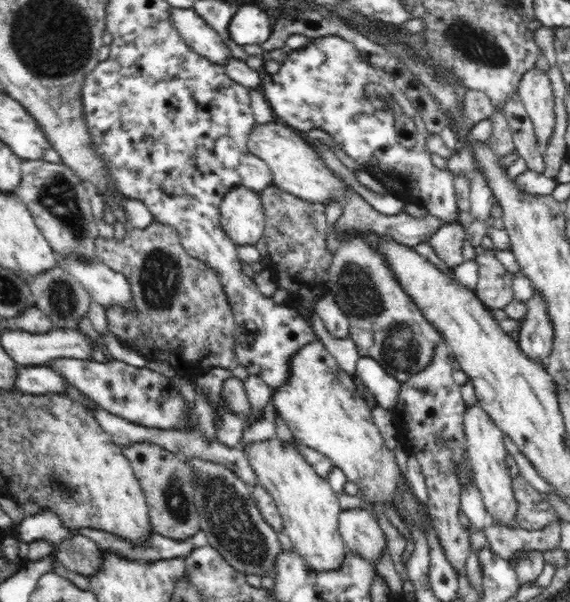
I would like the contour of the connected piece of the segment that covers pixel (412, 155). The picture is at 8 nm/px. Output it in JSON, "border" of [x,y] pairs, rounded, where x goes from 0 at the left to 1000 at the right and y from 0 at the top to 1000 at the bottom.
{"border":[[[588,58],[546,65],[528,81],[504,88],[500,103],[495,103],[484,123],[460,123],[463,161],[472,173],[472,181],[481,189],[479,194],[493,196],[500,208],[526,218],[563,213],[584,228],[586,236],[598,244],[598,249],[605,251],[612,262],[625,266],[633,279],[658,289],[679,316],[709,337],[726,337],[746,344],[751,355],[765,359],[779,369],[802,370],[805,344],[802,344],[800,334],[798,291],[784,281],[768,279],[760,266],[756,269],[753,252],[714,248],[696,236],[696,219],[689,211],[688,193],[667,189],[640,159],[639,146],[644,138],[668,140],[688,159],[693,159],[691,153],[700,151],[688,125],[640,103],[618,70]]]}

